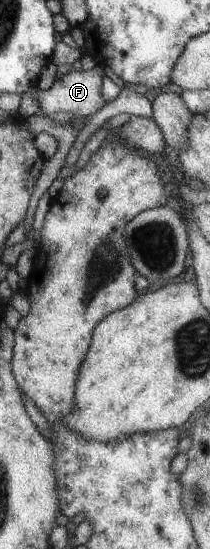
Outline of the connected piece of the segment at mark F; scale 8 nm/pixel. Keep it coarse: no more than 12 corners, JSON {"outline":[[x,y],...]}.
{"outline":[[95,64],[55,78],[37,91],[37,116],[73,113],[103,106],[105,77]]}

